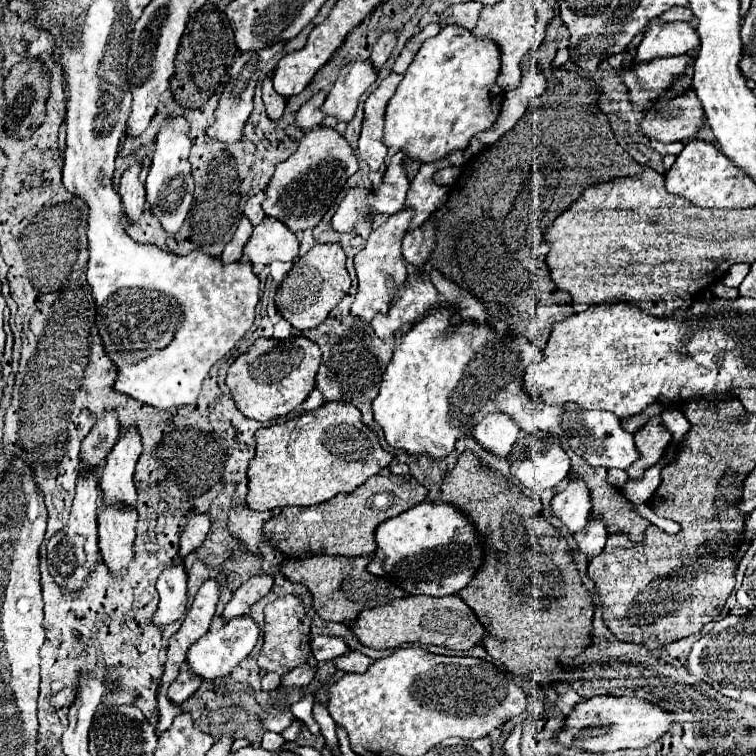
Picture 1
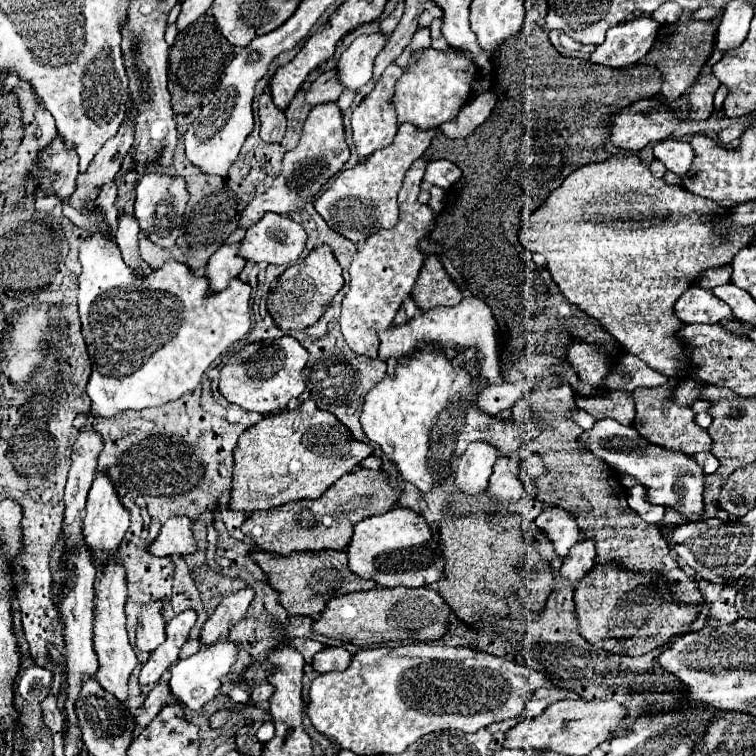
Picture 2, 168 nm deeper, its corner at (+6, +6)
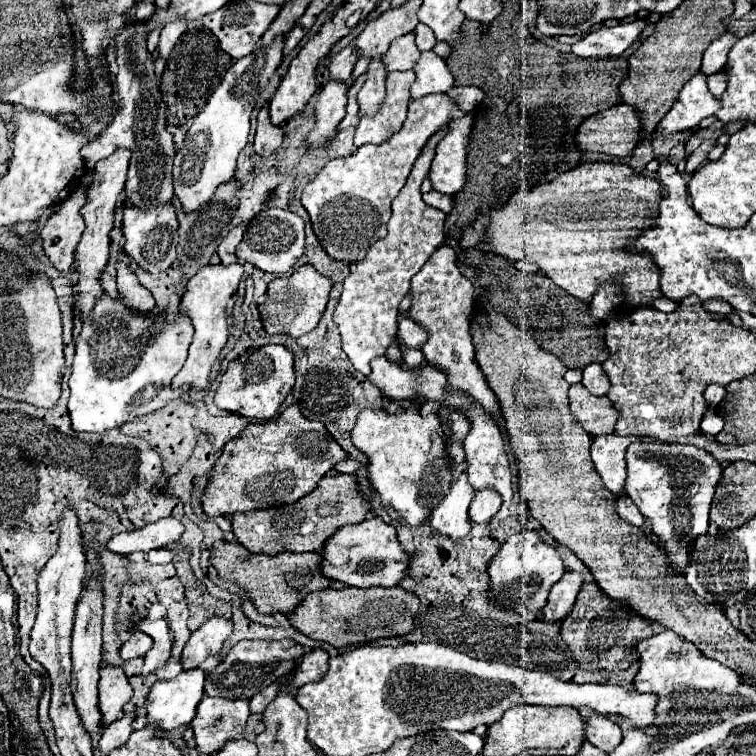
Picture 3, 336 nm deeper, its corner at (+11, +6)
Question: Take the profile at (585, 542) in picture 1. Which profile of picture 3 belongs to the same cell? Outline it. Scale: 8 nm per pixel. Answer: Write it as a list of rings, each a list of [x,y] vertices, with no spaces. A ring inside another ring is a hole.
[[[568,571],[556,583],[556,587],[552,587],[548,603],[542,609],[542,619],[548,621],[548,623],[558,623],[564,617],[568,617],[572,607],[574,607],[574,603],[576,603],[576,595],[578,595],[582,583],[584,583],[584,575],[582,573]]]

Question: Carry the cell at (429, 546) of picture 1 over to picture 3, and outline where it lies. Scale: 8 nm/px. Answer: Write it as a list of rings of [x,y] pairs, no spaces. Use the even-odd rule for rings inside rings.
[[[366,517],[358,525],[340,527],[322,549],[320,573],[350,587],[392,587],[406,575],[406,569],[408,555],[404,555],[396,539],[396,529],[380,517]]]

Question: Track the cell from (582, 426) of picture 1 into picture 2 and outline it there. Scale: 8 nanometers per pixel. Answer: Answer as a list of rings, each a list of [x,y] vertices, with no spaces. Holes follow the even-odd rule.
[[[613,419],[595,421],[595,425],[583,431],[577,441],[601,461],[605,461],[613,471],[637,477],[639,483],[643,483],[643,487],[647,489],[647,497],[651,503],[673,507],[683,513],[687,521],[699,521],[699,513],[703,511],[703,471],[691,457],[665,451],[641,439],[633,427],[621,425]]]

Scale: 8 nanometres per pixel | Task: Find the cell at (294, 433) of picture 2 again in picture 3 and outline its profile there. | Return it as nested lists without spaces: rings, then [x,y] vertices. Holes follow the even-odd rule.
[[[292,405],[274,421],[250,423],[224,445],[202,491],[202,511],[216,517],[294,503],[310,493],[334,463],[346,457],[346,451],[322,423],[304,419],[300,409]]]

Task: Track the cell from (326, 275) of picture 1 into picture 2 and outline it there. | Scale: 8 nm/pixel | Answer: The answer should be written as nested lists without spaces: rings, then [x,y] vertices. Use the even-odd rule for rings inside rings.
[[[319,245],[311,249],[311,253],[303,261],[297,261],[281,273],[275,289],[267,297],[267,309],[281,329],[305,329],[325,313],[325,307],[341,291],[341,287],[343,275],[331,247]]]

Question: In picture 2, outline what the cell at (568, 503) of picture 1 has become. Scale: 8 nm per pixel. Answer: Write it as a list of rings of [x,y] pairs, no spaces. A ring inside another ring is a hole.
[[[547,507],[539,517],[537,517],[537,527],[549,535],[549,539],[555,545],[555,551],[559,557],[567,557],[569,549],[573,543],[579,541],[579,527],[573,515],[561,507]]]

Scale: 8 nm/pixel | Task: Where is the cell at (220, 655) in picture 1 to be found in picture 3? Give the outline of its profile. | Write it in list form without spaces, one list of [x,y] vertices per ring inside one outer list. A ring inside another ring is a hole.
[[[192,669],[192,671],[182,671],[176,679],[170,679],[170,681],[156,681],[150,687],[150,693],[146,697],[148,699],[146,725],[152,725],[162,733],[188,725],[192,721],[192,715],[196,715],[196,703],[200,703],[204,695],[204,679],[206,679],[206,673],[202,669]]]

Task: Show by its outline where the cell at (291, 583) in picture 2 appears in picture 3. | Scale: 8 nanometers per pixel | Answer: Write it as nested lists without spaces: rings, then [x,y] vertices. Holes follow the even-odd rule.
[[[216,541],[210,551],[210,563],[218,571],[218,577],[224,581],[238,583],[250,601],[254,603],[258,613],[284,613],[294,611],[300,601],[318,589],[336,587],[334,581],[320,575],[320,555],[318,553],[280,553],[274,557],[254,555],[244,549],[240,543]]]

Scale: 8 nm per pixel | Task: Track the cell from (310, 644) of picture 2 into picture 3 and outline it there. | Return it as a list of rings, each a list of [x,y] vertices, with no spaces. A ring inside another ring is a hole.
[[[292,639],[282,641],[240,641],[236,643],[226,659],[218,663],[218,667],[206,675],[204,693],[208,697],[224,697],[224,699],[252,699],[256,693],[272,685],[278,677],[288,673],[294,667],[294,659],[304,653],[302,645]]]

